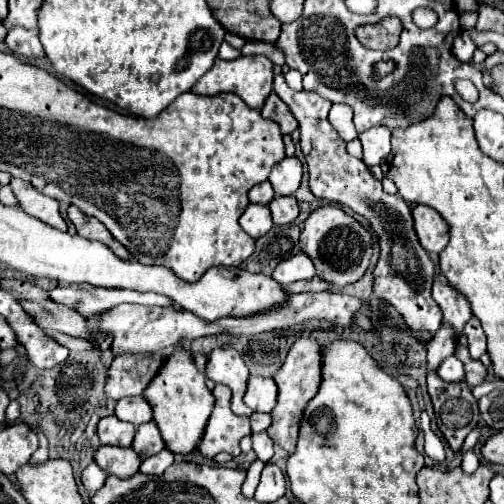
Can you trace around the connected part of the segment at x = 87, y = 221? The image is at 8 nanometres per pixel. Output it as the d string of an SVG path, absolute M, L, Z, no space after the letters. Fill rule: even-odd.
M72 205L68 207L68 219L74 223L74 227L76 227L76 231L78 231L80 237L92 239L92 241L100 241L100 243L108 245L120 259L132 259L130 251L128 251L122 243L118 243L118 241L110 235L110 231L108 231L98 219L84 215L78 207L72 207Z

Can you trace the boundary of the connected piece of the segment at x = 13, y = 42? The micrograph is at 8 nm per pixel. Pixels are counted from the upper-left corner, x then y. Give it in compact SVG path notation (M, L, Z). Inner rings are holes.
M10 29L8 31L8 37L6 37L6 45L8 45L8 49L12 53L22 55L26 59L44 59L46 57L36 31Z

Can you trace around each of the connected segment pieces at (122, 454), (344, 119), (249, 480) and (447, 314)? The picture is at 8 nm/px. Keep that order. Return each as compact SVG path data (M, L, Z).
M102 445L94 453L94 461L100 469L116 477L130 477L140 467L140 457L136 457L136 451L132 447Z
M334 105L330 113L330 121L338 129L338 133L344 137L344 141L352 141L358 137L352 123L352 109L348 109L348 105Z
M256 459L254 463L250 465L250 469L248 469L248 477L246 477L244 485L242 485L246 497L252 497L252 495L254 495L258 483L260 483L260 471L262 471L264 467L265 463L262 463L260 459Z
M440 279L434 281L432 299L436 299L436 303L440 305L440 309L444 313L444 321L450 323L452 327L456 327L458 333L462 333L462 327L472 317L470 301L462 293L458 293L450 283L440 281Z

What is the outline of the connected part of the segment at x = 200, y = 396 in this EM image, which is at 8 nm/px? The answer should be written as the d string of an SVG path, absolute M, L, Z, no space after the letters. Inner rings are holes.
M180 345L180 349L174 349L174 353L166 359L160 373L156 375L156 381L152 381L152 385L144 391L144 397L154 409L154 421L164 437L164 443L176 457L184 457L198 447L206 421L212 415L214 397L204 381L204 373L196 369L194 359Z

